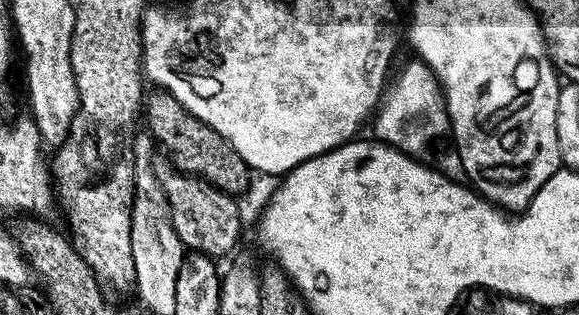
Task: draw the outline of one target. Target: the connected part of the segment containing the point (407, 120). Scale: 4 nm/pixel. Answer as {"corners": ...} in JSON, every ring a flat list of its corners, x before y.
{"corners":[[417,58,411,60,383,97,373,121,373,133,381,142,398,148,414,160,444,173,446,177,461,179,465,172,450,134,450,119,442,89,425,63]]}

